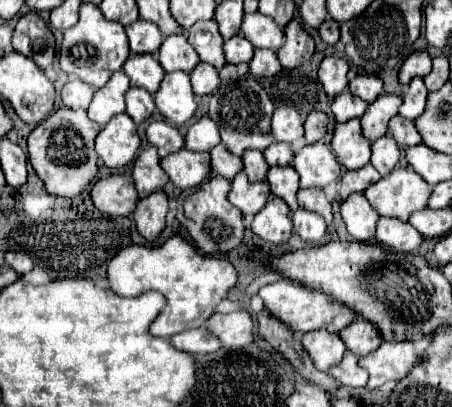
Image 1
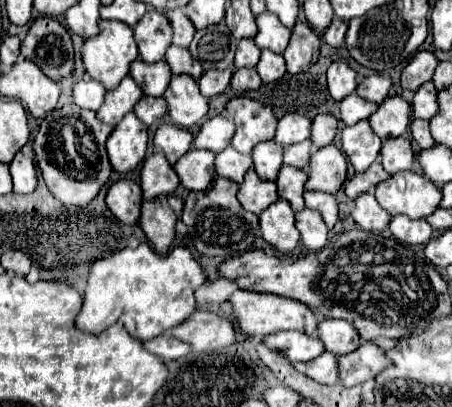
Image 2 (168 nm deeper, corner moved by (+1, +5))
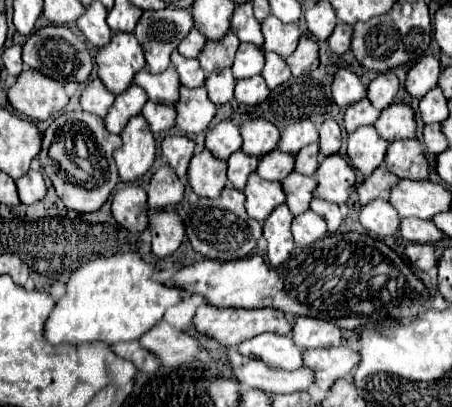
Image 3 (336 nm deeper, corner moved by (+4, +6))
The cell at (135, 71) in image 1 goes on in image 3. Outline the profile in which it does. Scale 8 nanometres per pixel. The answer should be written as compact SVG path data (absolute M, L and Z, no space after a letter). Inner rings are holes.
M172 65L164 73L158 73L158 75L142 69L140 73L136 73L134 83L140 85L148 93L150 101L156 101L156 103L168 103L170 105L178 97L180 79L178 79L178 73Z

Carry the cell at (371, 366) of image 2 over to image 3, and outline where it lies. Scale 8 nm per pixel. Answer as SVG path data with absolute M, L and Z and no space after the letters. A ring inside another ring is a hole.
M346 347L304 351L304 365L316 369L316 385L324 391L328 391L338 379L352 375L358 363L360 363L360 353Z

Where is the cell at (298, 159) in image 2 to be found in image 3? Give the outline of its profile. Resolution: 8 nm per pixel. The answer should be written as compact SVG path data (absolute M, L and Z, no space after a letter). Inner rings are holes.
M306 145L304 149L300 149L300 153L296 153L296 161L294 161L294 171L302 173L302 175L312 175L318 169L318 145Z

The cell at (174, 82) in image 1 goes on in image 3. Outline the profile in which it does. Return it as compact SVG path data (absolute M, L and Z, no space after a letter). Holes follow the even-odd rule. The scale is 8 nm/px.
M180 87L180 97L174 103L176 127L186 135L198 135L208 129L216 115L216 105L208 99L204 87Z

